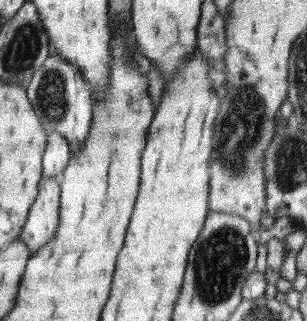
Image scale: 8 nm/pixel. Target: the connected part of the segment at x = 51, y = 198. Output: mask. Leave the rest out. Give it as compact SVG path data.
M42 177L39 195L28 213L23 232L23 241L28 245L32 258L40 247L54 240L60 223L60 184L54 177Z

